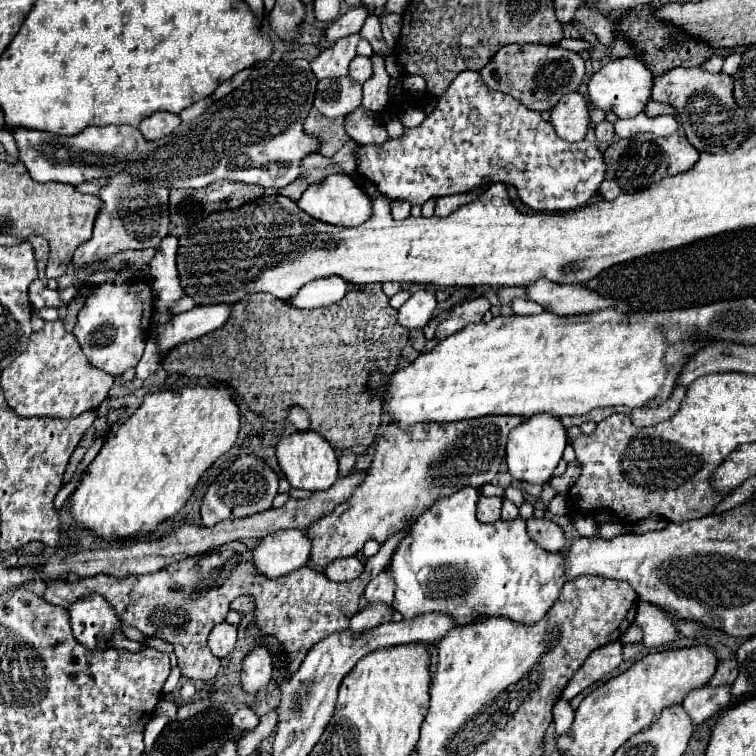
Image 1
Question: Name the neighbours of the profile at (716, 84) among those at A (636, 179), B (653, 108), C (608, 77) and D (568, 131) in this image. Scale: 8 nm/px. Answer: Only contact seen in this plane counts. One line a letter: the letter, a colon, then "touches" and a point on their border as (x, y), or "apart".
A: touches (689, 141)
B: touches (665, 103)
C: touches (652, 87)
D: apart

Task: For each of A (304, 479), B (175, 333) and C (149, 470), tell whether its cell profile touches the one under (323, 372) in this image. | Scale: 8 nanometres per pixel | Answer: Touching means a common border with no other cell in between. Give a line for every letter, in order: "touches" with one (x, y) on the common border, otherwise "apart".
A: touches (324, 438)
B: touches (203, 334)
C: touches (222, 383)

